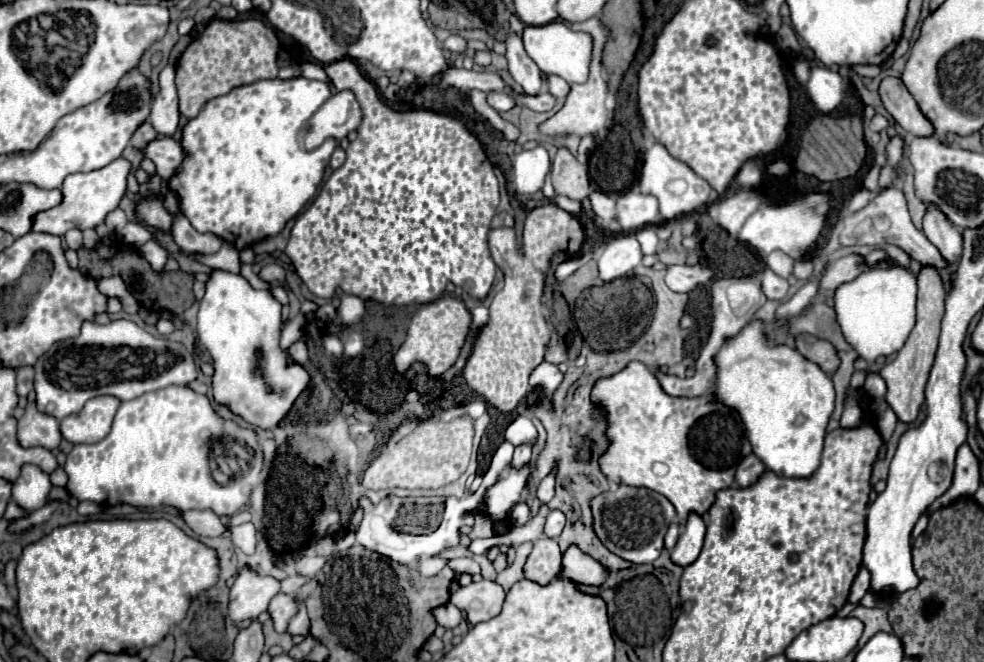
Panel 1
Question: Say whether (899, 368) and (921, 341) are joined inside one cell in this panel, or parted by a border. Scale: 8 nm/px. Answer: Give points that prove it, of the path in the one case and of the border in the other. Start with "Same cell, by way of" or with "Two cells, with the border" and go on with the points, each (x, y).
Same cell, by way of (911, 351)

